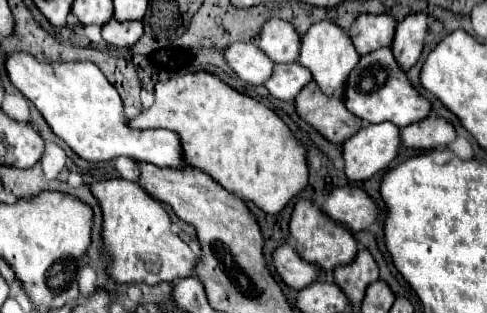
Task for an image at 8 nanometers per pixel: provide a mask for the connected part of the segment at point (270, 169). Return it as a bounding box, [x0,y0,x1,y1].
[129,70,309,214]

